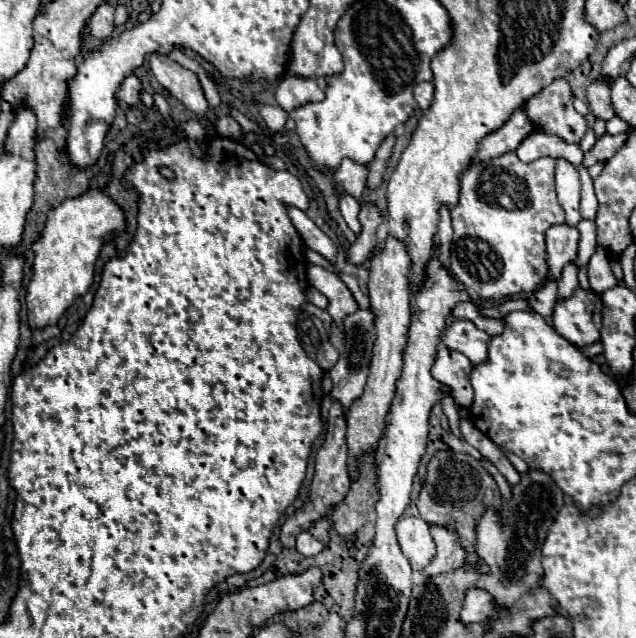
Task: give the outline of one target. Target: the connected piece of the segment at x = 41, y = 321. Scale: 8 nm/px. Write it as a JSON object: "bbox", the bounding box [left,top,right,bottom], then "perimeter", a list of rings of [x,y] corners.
{"bbox":[24,190,122,330],"perimeter":[[[90,190],[84,196],[68,198],[58,208],[52,208],[48,212],[44,230],[30,244],[34,262],[32,278],[24,294],[30,330],[54,326],[64,314],[64,310],[90,288],[94,276],[94,262],[102,242],[106,240],[106,236],[114,236],[122,228],[122,210],[100,190]]]}

